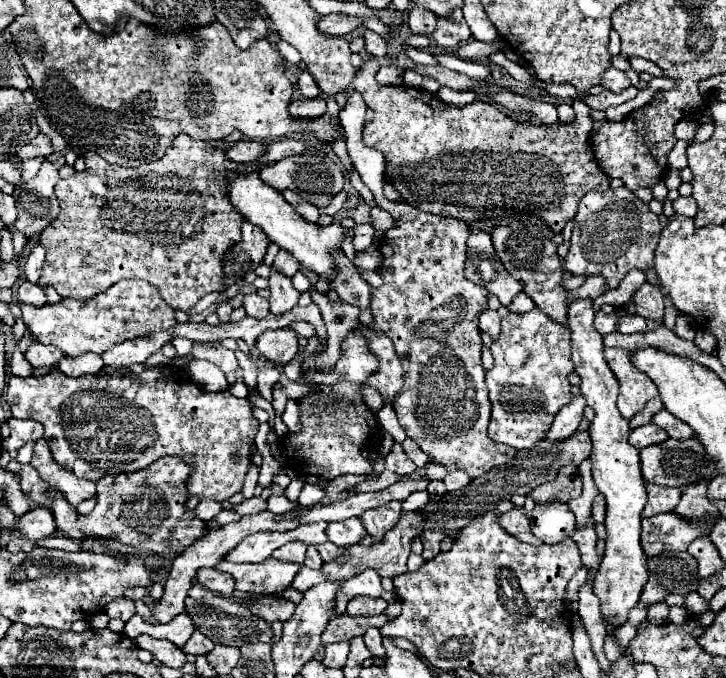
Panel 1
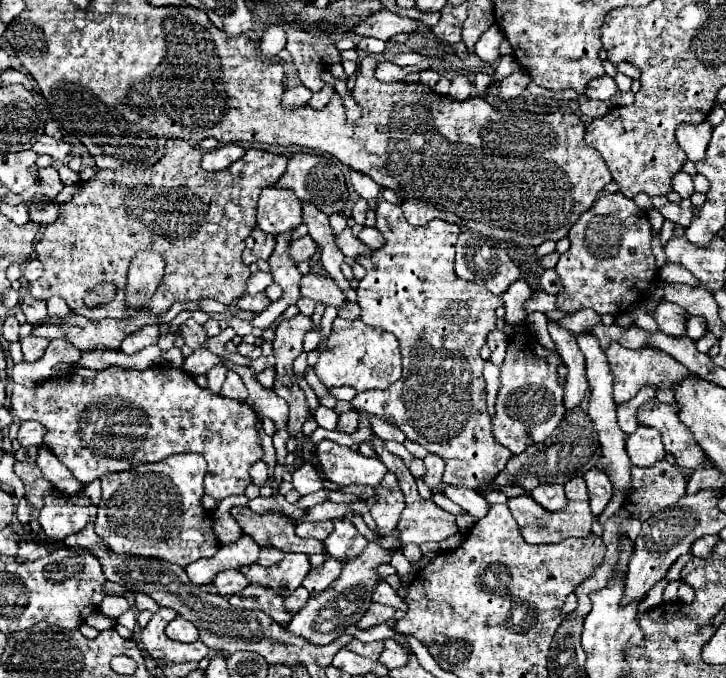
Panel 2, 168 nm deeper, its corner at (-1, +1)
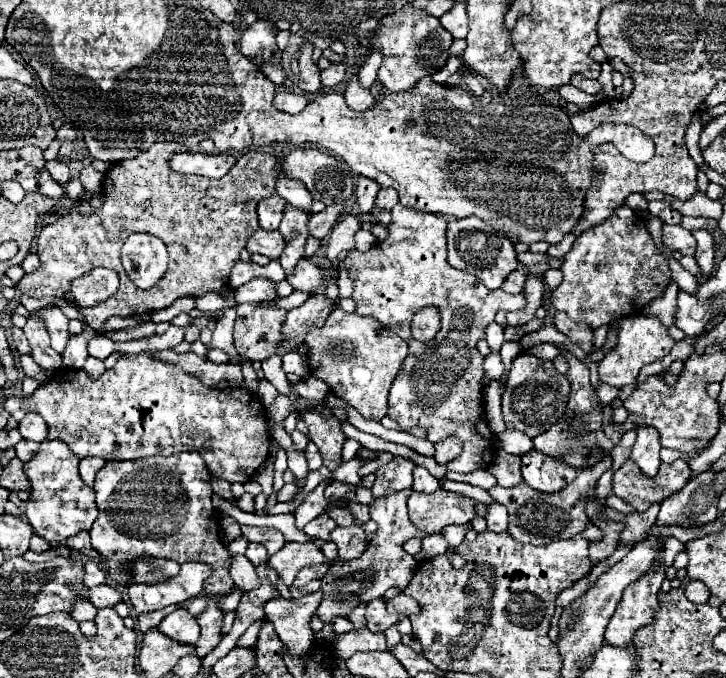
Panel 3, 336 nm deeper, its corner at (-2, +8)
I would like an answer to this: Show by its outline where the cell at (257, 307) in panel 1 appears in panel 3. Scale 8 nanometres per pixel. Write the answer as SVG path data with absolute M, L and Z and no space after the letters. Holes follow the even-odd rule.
M251 280L249 284L243 284L241 288L235 290L235 302L245 304L245 302L261 302L261 300L273 300L277 298L275 286L269 280Z

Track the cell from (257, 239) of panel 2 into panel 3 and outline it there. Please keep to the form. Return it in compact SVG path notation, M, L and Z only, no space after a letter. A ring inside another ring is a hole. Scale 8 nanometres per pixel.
M255 230L253 236L247 240L247 246L245 246L251 254L263 254L267 258L277 258L283 248L285 248L285 238L281 236L279 230Z

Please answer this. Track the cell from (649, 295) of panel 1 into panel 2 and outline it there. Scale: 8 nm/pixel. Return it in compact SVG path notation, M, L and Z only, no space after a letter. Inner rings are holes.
M662 301L654 313L656 323L660 325L662 333L666 333L666 335L686 335L688 317L690 315L686 309L678 307L676 303L668 303L668 301Z

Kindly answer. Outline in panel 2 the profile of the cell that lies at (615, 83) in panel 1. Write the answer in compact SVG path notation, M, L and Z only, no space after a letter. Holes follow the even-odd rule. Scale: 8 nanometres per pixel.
M604 75L600 79L592 79L592 83L588 83L588 87L584 89L584 95L588 99L610 99L618 93L618 87L614 83L612 77Z

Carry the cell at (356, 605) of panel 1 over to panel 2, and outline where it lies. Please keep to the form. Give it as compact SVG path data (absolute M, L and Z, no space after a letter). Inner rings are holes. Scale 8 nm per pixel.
M372 603L370 609L366 611L366 615L364 615L356 625L358 625L358 629L368 631L368 629L372 629L372 627L376 627L376 625L386 623L388 619L392 619L394 613L396 613L396 611L394 611L392 607L384 607L384 605L380 605L380 603Z

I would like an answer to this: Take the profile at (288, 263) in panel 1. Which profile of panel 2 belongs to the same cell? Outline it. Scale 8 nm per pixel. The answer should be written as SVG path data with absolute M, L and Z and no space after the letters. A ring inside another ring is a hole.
M304 235L304 237L292 241L292 245L290 245L290 257L292 257L296 263L306 261L306 259L310 259L310 257L314 255L316 247L318 247L316 241L314 241L310 235Z

